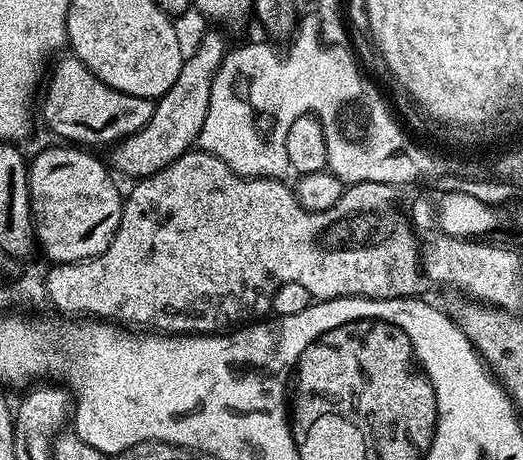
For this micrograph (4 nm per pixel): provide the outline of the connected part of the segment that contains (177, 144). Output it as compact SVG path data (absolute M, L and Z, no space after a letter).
M210 31L199 41L198 48L191 55L189 52L185 56L180 77L172 81L172 89L168 89L168 93L157 99L148 125L121 140L113 148L115 151L111 153L109 162L112 167L114 162L113 170L119 176L131 175L131 180L134 181L147 179L149 175L155 175L197 144L204 117L208 117L208 101L212 93L214 74L218 71L227 50L228 44L216 32Z

